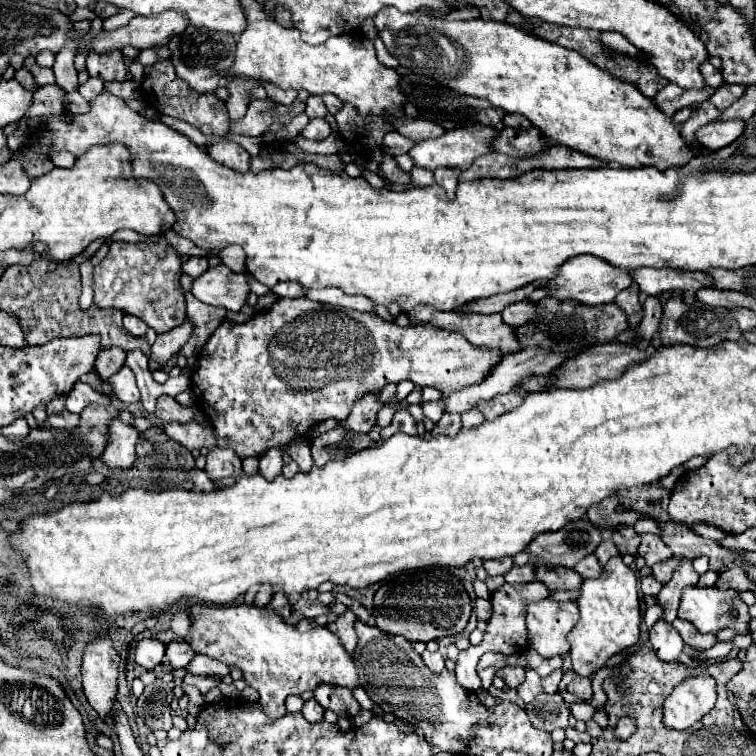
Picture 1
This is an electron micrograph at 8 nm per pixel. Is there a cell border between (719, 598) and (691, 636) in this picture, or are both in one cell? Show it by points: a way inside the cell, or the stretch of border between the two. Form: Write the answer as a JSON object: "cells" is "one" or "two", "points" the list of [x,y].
{"cells":"two","points":[[677,618],[684,619],[689,621],[689,623],[692,623],[695,626],[695,629],[699,631],[699,633],[716,634]]}

